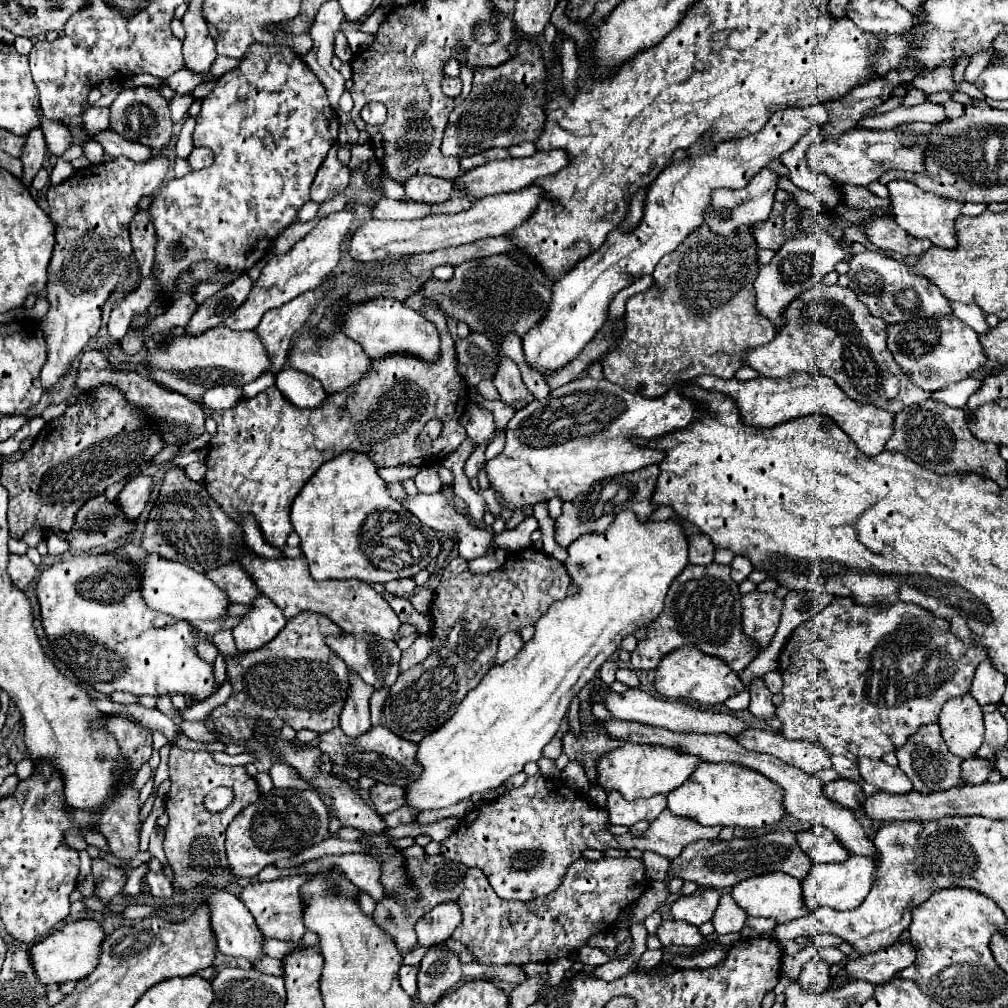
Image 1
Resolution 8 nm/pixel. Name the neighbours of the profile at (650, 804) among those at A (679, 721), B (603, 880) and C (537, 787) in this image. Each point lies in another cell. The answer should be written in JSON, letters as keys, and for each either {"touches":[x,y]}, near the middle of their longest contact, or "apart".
{"A":"apart","B":"apart","C":{"touches":[658,815]}}

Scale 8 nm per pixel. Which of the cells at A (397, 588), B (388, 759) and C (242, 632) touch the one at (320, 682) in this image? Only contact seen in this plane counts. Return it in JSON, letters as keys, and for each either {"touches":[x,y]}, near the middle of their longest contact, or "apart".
{"A":"apart","B":{"touches":[330,730]},"C":{"touches":[266,643]}}

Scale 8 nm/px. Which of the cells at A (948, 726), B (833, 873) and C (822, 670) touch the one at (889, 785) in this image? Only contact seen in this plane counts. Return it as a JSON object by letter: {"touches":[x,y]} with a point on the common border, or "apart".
{"A":"apart","B":"apart","C":{"touches":[868,758]}}

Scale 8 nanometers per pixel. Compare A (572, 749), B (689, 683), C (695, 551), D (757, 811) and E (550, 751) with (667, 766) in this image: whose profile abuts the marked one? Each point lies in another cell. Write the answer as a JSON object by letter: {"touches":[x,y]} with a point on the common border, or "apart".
{"A":{"touches":[601,756]},"B":"apart","C":"apart","D":{"touches":[684,781]},"E":"apart"}

